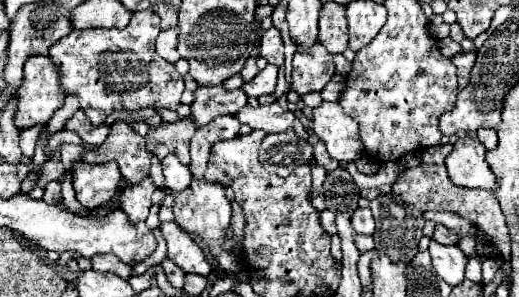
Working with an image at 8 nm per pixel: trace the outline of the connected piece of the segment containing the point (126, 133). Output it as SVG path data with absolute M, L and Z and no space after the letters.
M119 120L111 126L111 132L107 136L107 140L95 150L95 152L83 152L77 160L85 162L85 164L105 164L105 162L111 162L115 160L119 164L119 170L123 174L125 180L129 182L135 182L135 180L141 180L143 174L149 174L149 162L151 162L153 154L147 150L147 144L145 144L145 138L141 138L139 134L135 134L127 122Z

